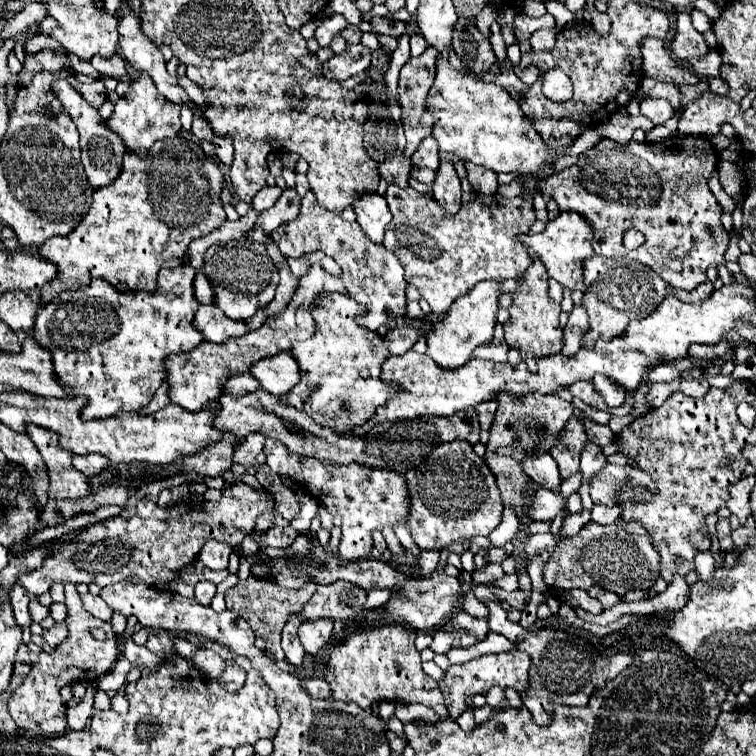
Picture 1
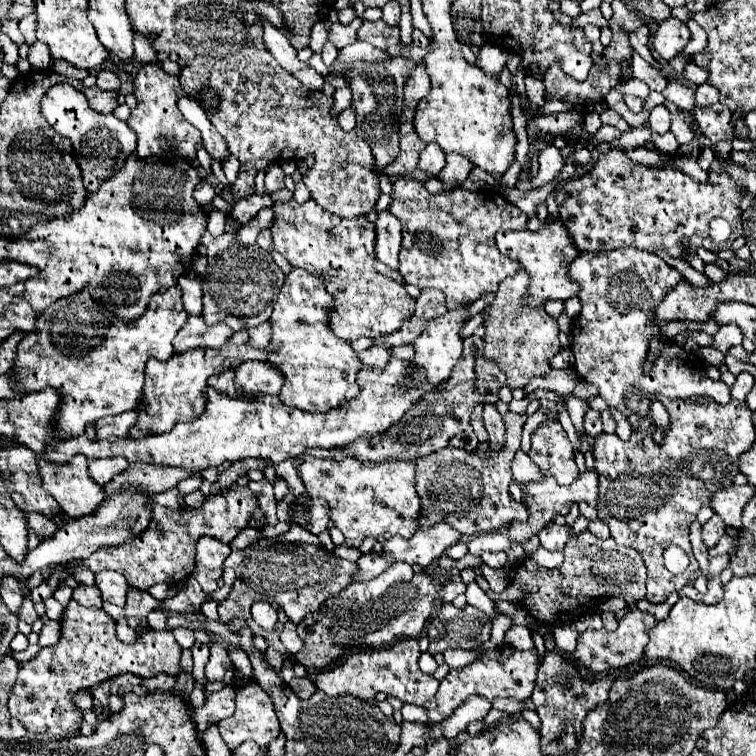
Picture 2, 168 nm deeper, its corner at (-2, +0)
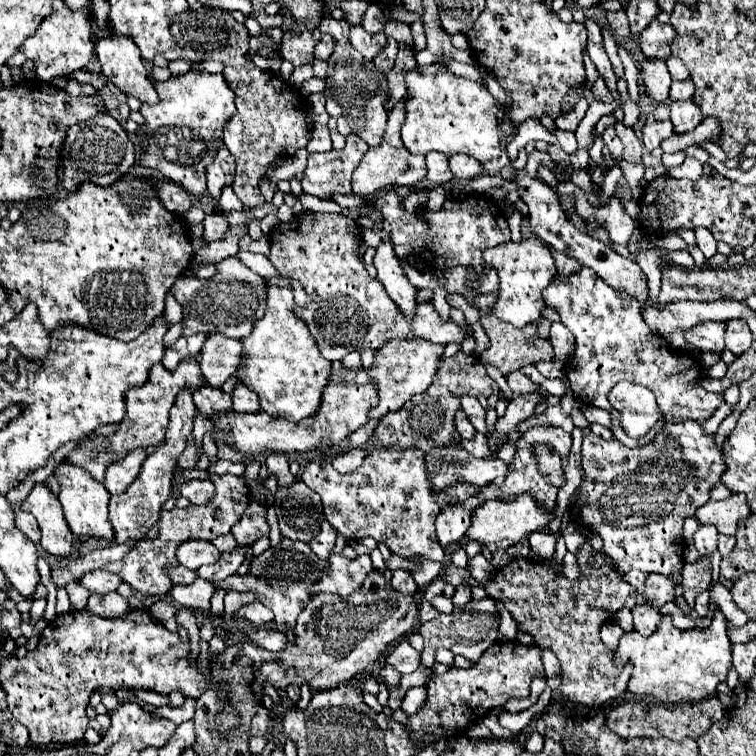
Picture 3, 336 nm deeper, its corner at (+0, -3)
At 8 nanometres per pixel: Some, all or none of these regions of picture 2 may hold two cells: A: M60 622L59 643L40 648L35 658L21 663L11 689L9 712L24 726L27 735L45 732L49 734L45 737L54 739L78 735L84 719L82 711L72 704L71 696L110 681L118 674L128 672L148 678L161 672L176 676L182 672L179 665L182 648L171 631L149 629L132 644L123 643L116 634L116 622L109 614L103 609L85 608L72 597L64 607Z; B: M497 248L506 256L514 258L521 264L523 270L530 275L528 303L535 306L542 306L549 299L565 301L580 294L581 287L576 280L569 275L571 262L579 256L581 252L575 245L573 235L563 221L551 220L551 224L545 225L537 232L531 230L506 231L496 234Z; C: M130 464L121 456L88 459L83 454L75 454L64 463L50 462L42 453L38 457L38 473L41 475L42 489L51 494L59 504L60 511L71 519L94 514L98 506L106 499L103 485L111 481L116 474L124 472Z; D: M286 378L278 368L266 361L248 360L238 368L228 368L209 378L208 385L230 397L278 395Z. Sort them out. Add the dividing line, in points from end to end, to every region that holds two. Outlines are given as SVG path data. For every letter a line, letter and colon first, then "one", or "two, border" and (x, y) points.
A: one
B: one
C: two, border (87, 458), (85, 462), (86, 472), (101, 486)
D: two, border (235, 369), (235, 380), (240, 387), (240, 395)

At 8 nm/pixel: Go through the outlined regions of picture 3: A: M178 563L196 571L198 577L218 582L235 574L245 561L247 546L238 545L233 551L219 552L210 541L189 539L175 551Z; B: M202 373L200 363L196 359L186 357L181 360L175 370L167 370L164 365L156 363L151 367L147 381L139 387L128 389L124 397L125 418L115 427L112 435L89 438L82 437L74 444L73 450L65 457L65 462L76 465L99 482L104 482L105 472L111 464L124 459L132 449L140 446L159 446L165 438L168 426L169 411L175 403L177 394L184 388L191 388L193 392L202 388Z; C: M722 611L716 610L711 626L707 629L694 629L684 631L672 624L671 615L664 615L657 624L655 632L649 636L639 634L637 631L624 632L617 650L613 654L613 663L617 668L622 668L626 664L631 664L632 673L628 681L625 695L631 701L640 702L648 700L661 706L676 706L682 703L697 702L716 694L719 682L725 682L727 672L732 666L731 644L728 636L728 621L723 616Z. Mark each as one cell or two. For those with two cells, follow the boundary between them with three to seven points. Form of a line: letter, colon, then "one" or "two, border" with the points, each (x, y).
A: two, border (221, 552), (216, 562), (205, 564), (196, 572)
B: one
C: one

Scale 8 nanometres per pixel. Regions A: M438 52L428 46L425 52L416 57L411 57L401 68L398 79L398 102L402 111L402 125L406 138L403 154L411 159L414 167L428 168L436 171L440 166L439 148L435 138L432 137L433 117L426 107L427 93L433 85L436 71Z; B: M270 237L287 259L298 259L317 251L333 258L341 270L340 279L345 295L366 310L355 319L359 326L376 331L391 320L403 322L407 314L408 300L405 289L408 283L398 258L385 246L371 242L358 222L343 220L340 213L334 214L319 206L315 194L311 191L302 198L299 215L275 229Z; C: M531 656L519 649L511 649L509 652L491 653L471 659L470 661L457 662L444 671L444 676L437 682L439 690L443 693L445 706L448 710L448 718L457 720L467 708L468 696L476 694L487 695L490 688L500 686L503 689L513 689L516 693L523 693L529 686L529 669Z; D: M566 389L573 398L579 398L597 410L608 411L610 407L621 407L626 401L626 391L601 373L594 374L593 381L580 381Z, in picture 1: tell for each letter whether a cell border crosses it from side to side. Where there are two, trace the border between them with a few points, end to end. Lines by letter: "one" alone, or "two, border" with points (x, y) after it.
A: two, border (431, 136), (428, 135), (417, 146), (410, 156), (411, 158)
B: one
C: one
D: two, border (593, 381), (592, 388), (609, 407)

